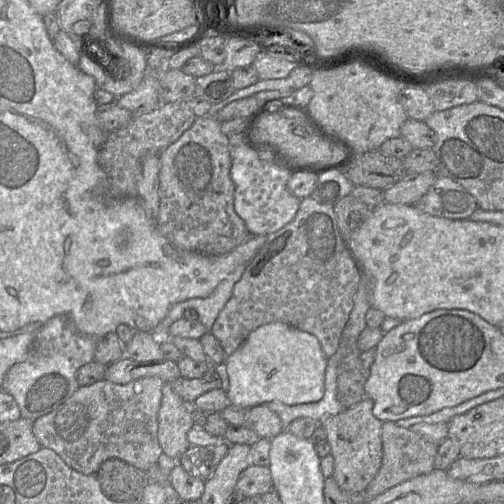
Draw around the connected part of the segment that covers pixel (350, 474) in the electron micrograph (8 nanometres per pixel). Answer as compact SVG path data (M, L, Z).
M365 397L362 401L343 412L319 421L326 430L327 442L334 458L332 478L347 492L361 492L377 475L383 457L381 429L383 422L373 414L374 402Z

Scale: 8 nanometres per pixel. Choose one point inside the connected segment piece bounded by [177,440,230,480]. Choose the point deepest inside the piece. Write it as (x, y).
(200, 462)

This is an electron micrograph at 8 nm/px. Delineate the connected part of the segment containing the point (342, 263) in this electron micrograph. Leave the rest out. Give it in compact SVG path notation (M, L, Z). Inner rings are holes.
M313 196L300 200L295 218L267 236L265 244L246 266L230 299L212 325L210 332L220 342L226 356L234 353L259 326L275 321L315 335L327 357L332 356L339 347L359 289L361 271L339 231L334 205L319 202Z

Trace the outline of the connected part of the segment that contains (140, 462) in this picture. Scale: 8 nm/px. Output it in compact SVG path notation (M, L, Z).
M145 377L127 384L101 380L80 386L65 402L32 422L32 431L41 447L53 450L69 467L85 475L96 473L107 459L117 458L149 472L162 454L158 441L158 412L165 382L158 377Z

